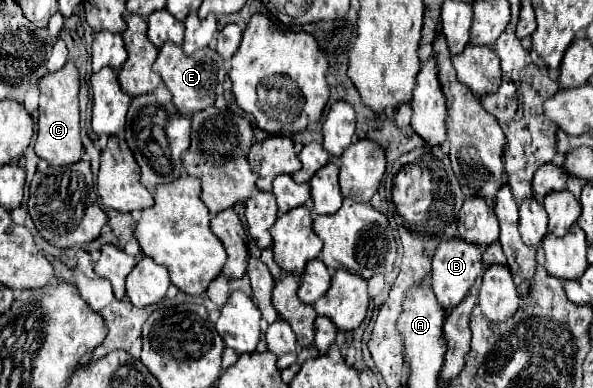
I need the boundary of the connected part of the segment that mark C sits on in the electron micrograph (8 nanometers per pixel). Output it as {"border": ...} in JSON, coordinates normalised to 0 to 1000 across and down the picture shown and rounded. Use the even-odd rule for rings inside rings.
{"border":[[[115,157],[94,188],[74,193],[67,204],[67,271],[64,271],[64,348],[57,389],[64,405],[78,410],[88,430],[121,425],[138,405],[138,358],[135,358],[135,291],[132,291],[132,178]]]}

